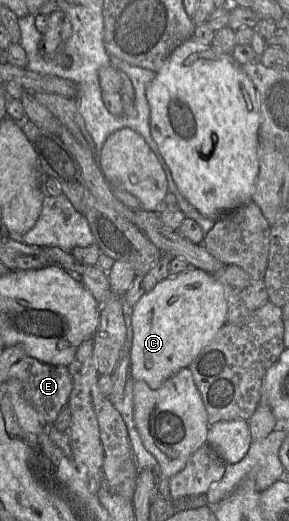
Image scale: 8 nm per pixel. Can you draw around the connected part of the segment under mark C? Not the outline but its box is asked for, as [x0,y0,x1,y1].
[130,267,227,390]

